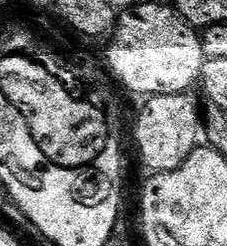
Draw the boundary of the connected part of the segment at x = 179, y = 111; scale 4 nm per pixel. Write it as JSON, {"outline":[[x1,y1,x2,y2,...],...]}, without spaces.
{"outline":[[190,93,156,94,144,101,147,103,144,104,143,111,135,122,135,142,139,145,139,154,143,157,144,164,148,166,148,171,164,174,181,168,181,164,185,164,185,160,189,160,189,156,200,145,201,110,195,107,195,102,191,97]]}

